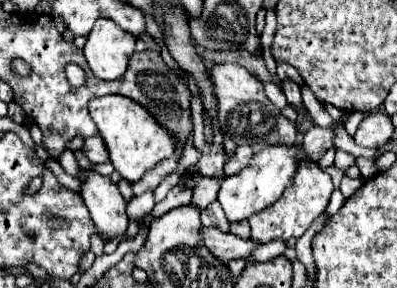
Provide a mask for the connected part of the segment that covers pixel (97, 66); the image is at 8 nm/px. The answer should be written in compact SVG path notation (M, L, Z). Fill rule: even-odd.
M98 19L86 37L84 57L98 79L112 81L124 75L134 53L136 37L110 19Z

